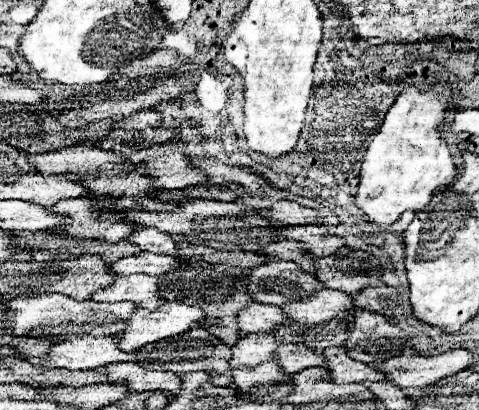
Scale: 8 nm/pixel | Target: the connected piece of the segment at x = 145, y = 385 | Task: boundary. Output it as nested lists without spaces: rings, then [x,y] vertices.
[[[118,362],[104,366],[108,374],[108,382],[126,384],[130,392],[144,392],[144,390],[166,390],[178,394],[182,388],[182,378],[176,372],[166,370],[150,370],[138,362]]]

